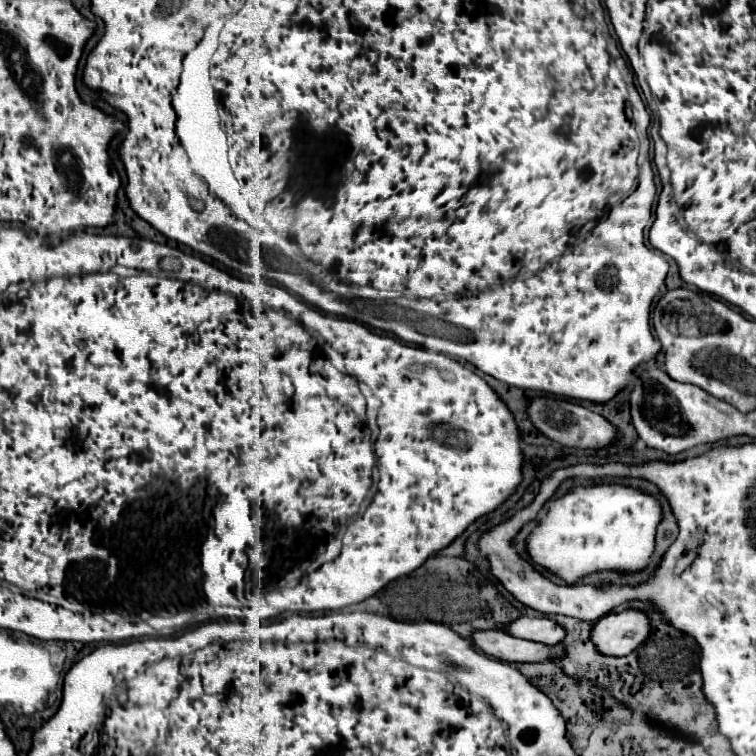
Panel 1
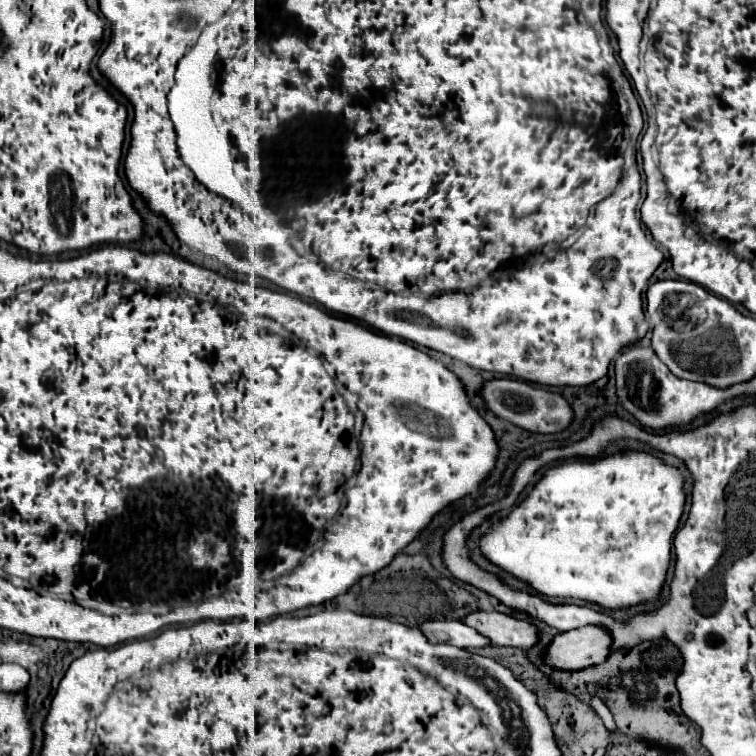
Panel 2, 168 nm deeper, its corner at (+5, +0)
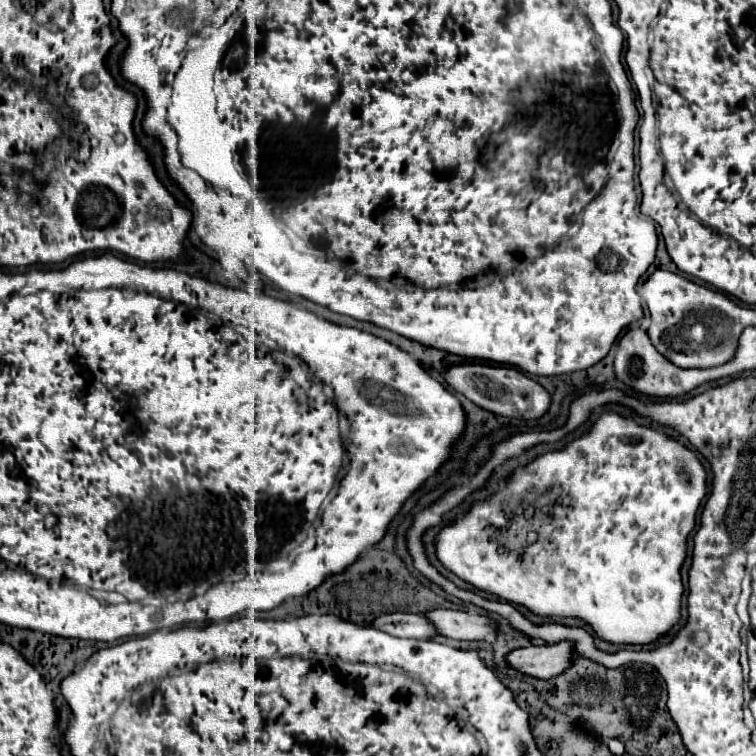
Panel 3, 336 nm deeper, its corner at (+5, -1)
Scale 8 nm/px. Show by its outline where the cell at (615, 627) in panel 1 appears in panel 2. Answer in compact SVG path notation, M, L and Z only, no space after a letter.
M594 625L558 633L546 649L544 663L560 671L586 669L610 655L610 643L606 629Z

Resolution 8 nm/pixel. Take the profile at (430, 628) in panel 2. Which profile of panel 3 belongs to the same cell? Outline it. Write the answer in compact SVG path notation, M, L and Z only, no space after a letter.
M386 614L380 616L374 626L378 630L390 632L398 638L414 638L414 640L434 640L438 634L438 630L434 628L434 624L420 616L420 614Z

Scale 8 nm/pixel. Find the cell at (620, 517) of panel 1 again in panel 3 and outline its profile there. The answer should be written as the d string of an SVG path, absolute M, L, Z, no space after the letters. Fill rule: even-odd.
M606 412L600 416L600 420L594 424L594 428L584 434L582 438L576 438L572 444L568 444L564 450L554 450L538 456L530 464L514 470L502 488L488 498L482 498L464 516L458 516L452 526L442 528L438 540L436 540L436 556L442 562L444 568L460 576L462 580L474 584L476 588L484 592L492 592L500 596L506 602L522 604L530 608L534 614L540 616L576 616L588 622L594 632L608 642L614 644L650 644L664 636L680 618L680 598L682 598L682 578L680 578L680 566L686 558L686 538L694 528L696 510L706 496L706 472L704 466L698 460L698 454L680 442L666 436L660 428L644 428L636 422L622 418L614 412ZM490 530L496 530L498 542L492 540ZM506 538L514 538L522 544L520 552L510 552L502 544Z

